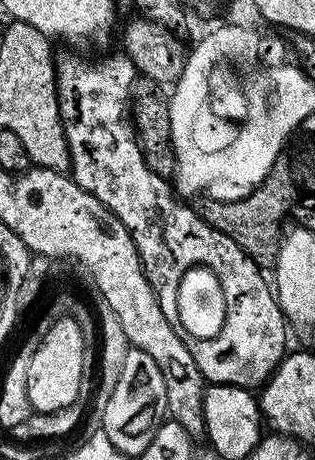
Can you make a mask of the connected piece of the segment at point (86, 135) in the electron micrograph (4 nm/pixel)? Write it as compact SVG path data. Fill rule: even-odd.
M123 53L117 55L108 55L105 59L100 59L97 63L87 63L84 59L75 59L74 56L68 55L65 59L62 57L56 59L56 96L58 97L58 113L62 117L62 129L66 133L66 145L68 146L68 165L70 168L70 177L82 189L86 189L86 193L90 193L107 209L114 217L118 217L118 221L122 221L122 225L126 225L126 229L130 233L130 237L134 241L134 245L138 249L138 257L142 261L142 269L146 273L146 281L150 281L150 285L154 289L154 293L158 297L158 305L162 305L162 313L166 313L166 321L170 321L170 325L174 325L174 333L178 333L178 337L182 337L182 341L186 345L186 349L190 349L190 357L194 357L194 365L198 365L198 369L204 374L205 380L209 384L221 383L222 385L230 385L231 387L247 387L249 389L259 389L267 383L268 378L274 373L274 369L281 361L284 360L288 343L288 331L284 328L286 324L286 316L280 303L276 300L273 288L264 280L265 272L261 267L253 261L241 249L238 244L233 241L229 235L222 233L218 229L214 229L203 219L196 211L195 206L184 203L176 203L178 200L177 192L174 190L173 184L167 178L158 173L154 173L154 169L150 169L144 160L144 154L140 149L139 142L136 138L136 128L134 120L130 114L130 100L132 97L132 85L137 78L138 72L133 65L131 59ZM191 267L207 267L209 271L214 273L214 277L218 277L220 282L220 298L222 300L222 322L218 333L214 337L193 337L192 334L186 333L186 328L182 325L182 317L178 317L178 305L176 298L178 297L178 285L182 285L182 277L186 277L186 273Z

